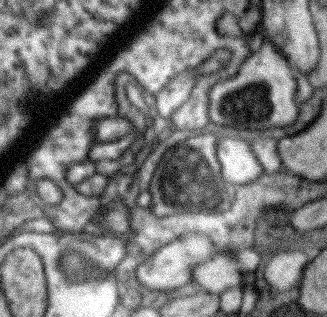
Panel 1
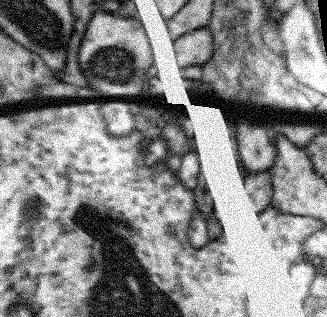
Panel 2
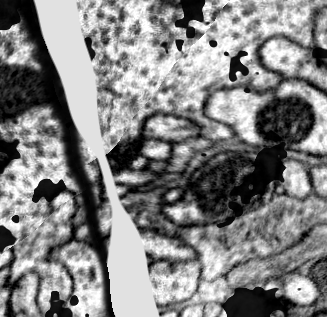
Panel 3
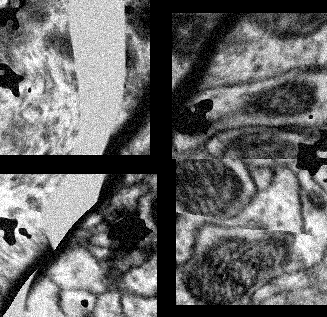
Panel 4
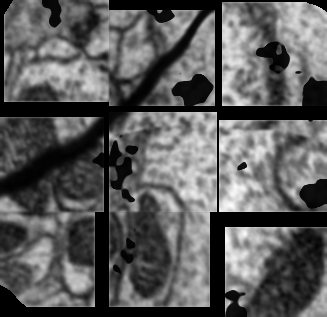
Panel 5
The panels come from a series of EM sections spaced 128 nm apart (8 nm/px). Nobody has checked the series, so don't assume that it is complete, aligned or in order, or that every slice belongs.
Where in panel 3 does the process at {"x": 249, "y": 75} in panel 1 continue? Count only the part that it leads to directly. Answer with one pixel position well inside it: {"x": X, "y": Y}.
{"x": 298, "y": 116}

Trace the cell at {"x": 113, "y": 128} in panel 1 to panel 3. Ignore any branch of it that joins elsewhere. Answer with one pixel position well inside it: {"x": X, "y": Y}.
{"x": 169, "y": 129}

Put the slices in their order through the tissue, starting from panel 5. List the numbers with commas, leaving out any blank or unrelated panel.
5, 4, 2, 3, 1

